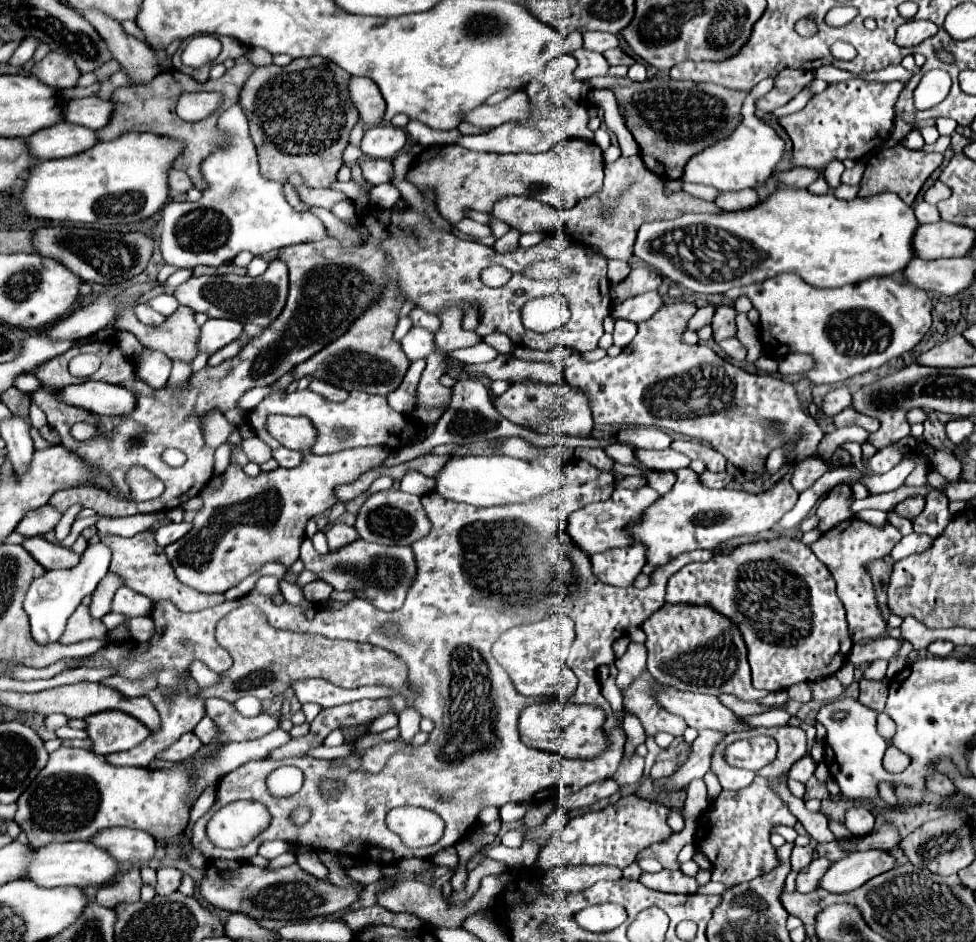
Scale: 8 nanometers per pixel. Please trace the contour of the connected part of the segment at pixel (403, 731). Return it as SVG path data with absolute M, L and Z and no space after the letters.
M406 708L400 714L400 736L404 742L410 742L414 738L414 734L418 732L418 724L420 724L420 712L416 712L414 708Z

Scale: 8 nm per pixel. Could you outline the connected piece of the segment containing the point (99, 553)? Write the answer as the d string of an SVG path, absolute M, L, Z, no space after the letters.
M96 542L86 548L78 566L66 568L66 570L48 570L42 576L34 578L34 582L28 588L26 600L24 600L24 610L30 618L32 638L38 644L58 642L58 638L62 636L62 632L66 628L68 616L78 608L78 604L82 602L84 596L90 596L96 590L98 582L106 576L110 558L112 558L112 550L106 544Z

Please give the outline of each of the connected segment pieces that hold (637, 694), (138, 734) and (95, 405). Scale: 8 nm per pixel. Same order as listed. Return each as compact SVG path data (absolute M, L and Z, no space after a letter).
M644 670L628 688L622 690L624 698L624 710L634 714L644 730L646 736L656 736L658 732L668 732L672 736L682 736L688 728L684 718L676 714L668 714L658 700L656 700L656 680L650 676L648 670Z
M112 710L112 712L100 712L86 718L90 734L90 740L94 742L92 752L94 754L110 754L110 752L122 752L138 746L150 736L150 730L136 718Z
M86 380L82 384L66 386L66 390L58 394L58 398L62 398L62 402L70 406L78 406L82 410L90 410L92 414L102 416L122 416L136 406L132 390L98 380Z

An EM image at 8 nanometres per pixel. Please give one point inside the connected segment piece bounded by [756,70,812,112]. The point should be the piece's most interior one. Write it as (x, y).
(788, 83)

